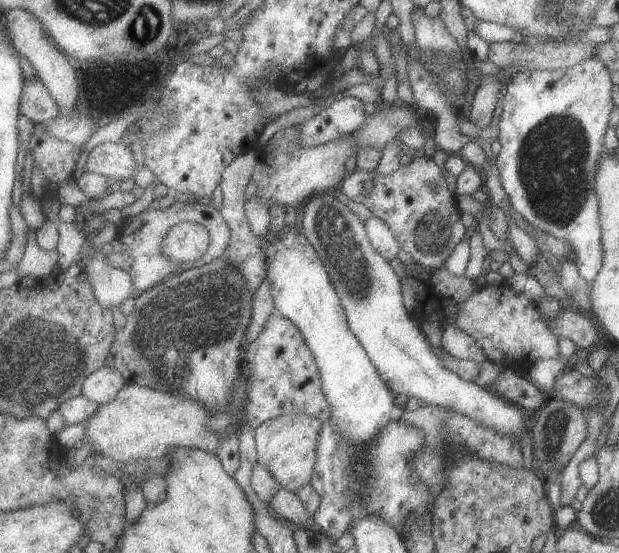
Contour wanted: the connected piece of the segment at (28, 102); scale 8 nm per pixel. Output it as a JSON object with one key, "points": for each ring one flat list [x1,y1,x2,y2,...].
{"points":[[41,77,31,81,26,79,26,90,22,98,22,114,30,118,36,125,50,122,62,116,62,108,56,102,53,92]]}

